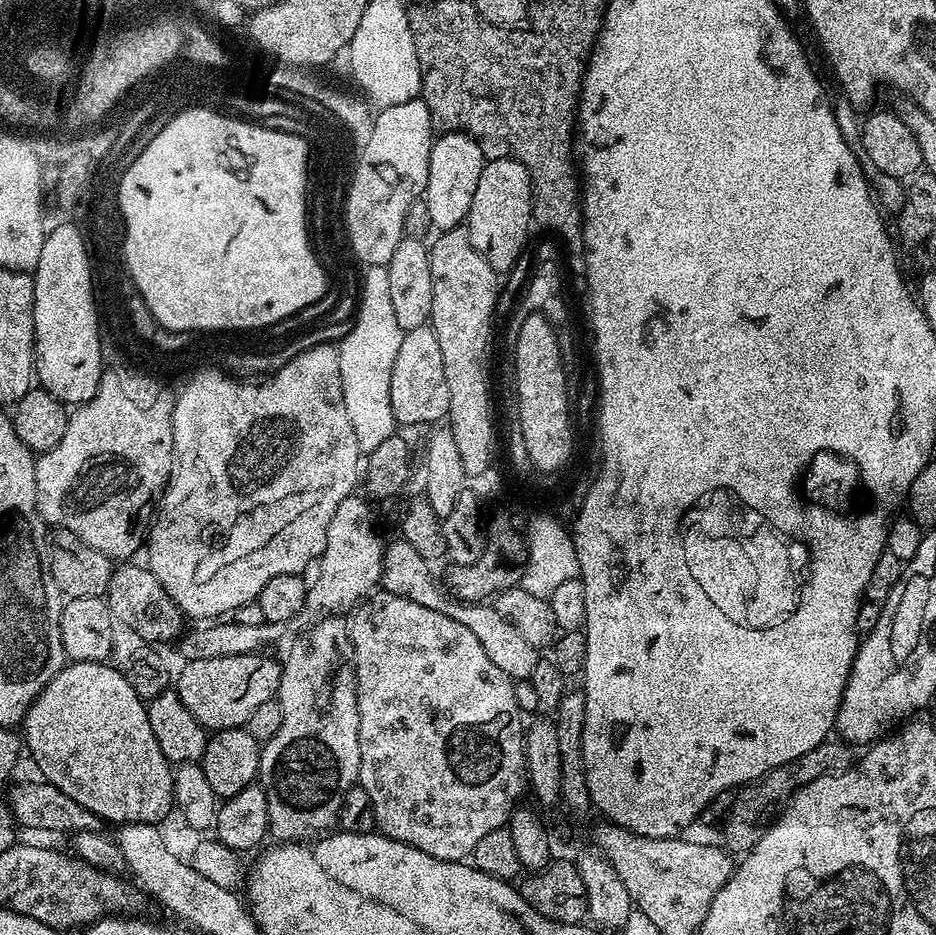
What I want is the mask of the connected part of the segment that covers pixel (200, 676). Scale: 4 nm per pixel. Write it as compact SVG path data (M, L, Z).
M242 654L234 658L202 658L201 660L189 660L183 666L180 677L175 677L174 690L182 698L182 706L194 714L194 718L206 730L221 732L227 728L243 728L247 725L250 714L262 706L262 702L270 702L280 691L280 669L268 654Z

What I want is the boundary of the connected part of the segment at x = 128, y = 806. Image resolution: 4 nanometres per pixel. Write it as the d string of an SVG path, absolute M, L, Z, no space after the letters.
M73 660L65 663L64 668L56 677L52 679L46 687L38 694L38 698L24 716L22 725L22 740L26 745L26 752L32 755L34 763L40 767L40 772L45 781L54 786L58 786L58 790L62 790L62 794L70 794L70 798L74 798L74 802L78 802L78 806L86 806L86 810L90 810L94 814L98 814L109 825L123 826L126 824L155 824L159 825L160 820L164 820L168 815L173 815L174 801L172 799L172 773L173 765L168 763L166 754L162 754L162 749L158 747L158 738L154 738L154 730L150 730L150 718L145 701L141 700L140 695L134 690L134 686L130 686L130 682L126 682L126 678L118 669L112 667L108 662L82 662L81 660Z

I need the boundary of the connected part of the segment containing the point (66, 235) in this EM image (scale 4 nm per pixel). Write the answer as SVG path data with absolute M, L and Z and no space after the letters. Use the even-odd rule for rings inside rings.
M60 222L57 228L49 227L44 243L42 243L42 252L38 257L38 264L35 268L32 281L34 282L34 330L36 331L36 374L35 379L39 387L45 388L54 398L58 398L65 406L79 406L85 404L98 390L100 373L102 371L102 359L96 355L96 320L92 320L92 296L88 296L88 267L82 261L82 250L80 242L83 240L82 234L76 236L76 230L72 225Z

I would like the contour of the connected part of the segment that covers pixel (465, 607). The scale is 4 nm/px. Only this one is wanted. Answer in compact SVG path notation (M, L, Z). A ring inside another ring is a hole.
M396 538L393 544L391 541L385 547L379 587L390 594L410 598L410 602L418 602L418 606L426 606L429 610L438 610L442 614L446 614L446 618L454 618L454 622L462 622L462 626L466 626L466 630L471 630L474 633L474 638L478 638L478 642L482 642L482 650L486 650L490 662L494 662L494 666L498 666L498 670L502 670L502 674L509 676L513 682L531 681L534 666L538 666L538 662L542 659L537 648L526 642L521 631L515 629L491 603L462 601L449 594L445 585L439 579L436 581L432 577L432 568L433 565L430 561L422 558L422 554L418 554L418 550L414 550L414 546L410 546L410 542Z

